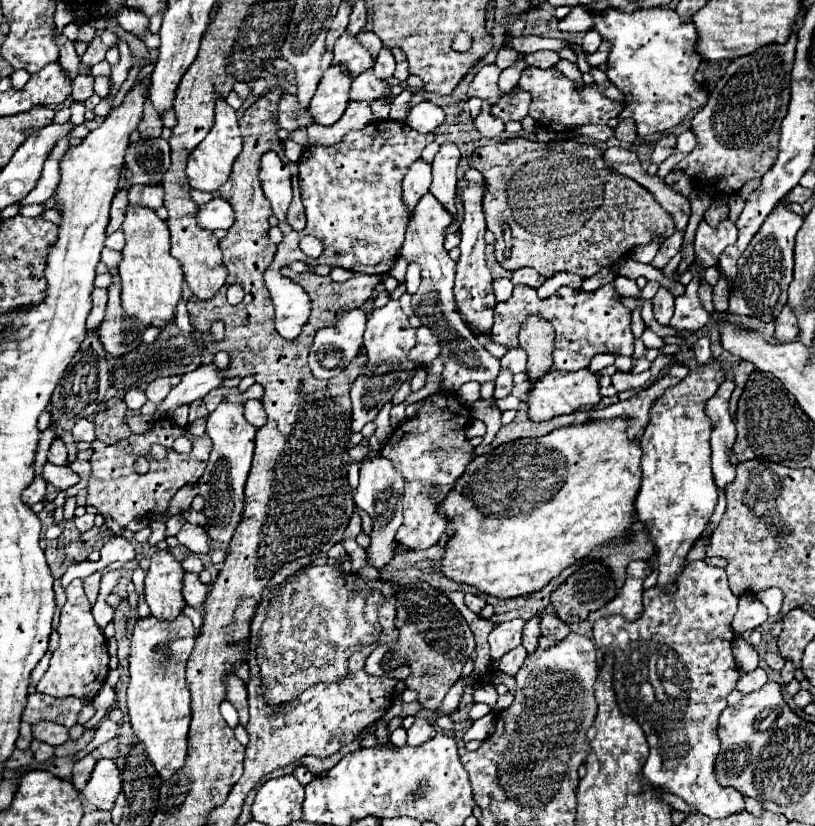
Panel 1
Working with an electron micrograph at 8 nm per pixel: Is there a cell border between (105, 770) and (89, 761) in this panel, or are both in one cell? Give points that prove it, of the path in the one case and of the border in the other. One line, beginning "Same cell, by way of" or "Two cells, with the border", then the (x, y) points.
Two cells, with the border (80, 793), (86, 788), (86, 785), (89, 783), (89, 780), (91, 779), (91, 774), (94, 772), (95, 766), (97, 765), (98, 761)

